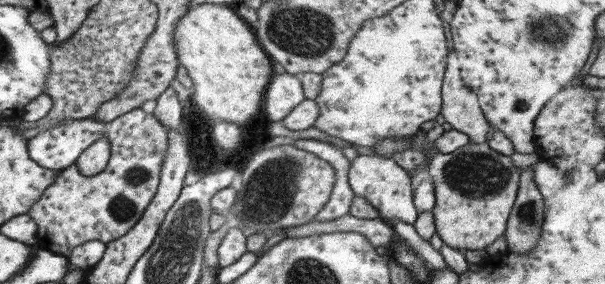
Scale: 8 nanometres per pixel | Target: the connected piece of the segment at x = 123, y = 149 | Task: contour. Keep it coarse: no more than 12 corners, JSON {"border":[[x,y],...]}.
{"border":[[136,108],[106,169],[63,170],[29,213],[40,248],[110,243],[159,193],[171,139]]}

